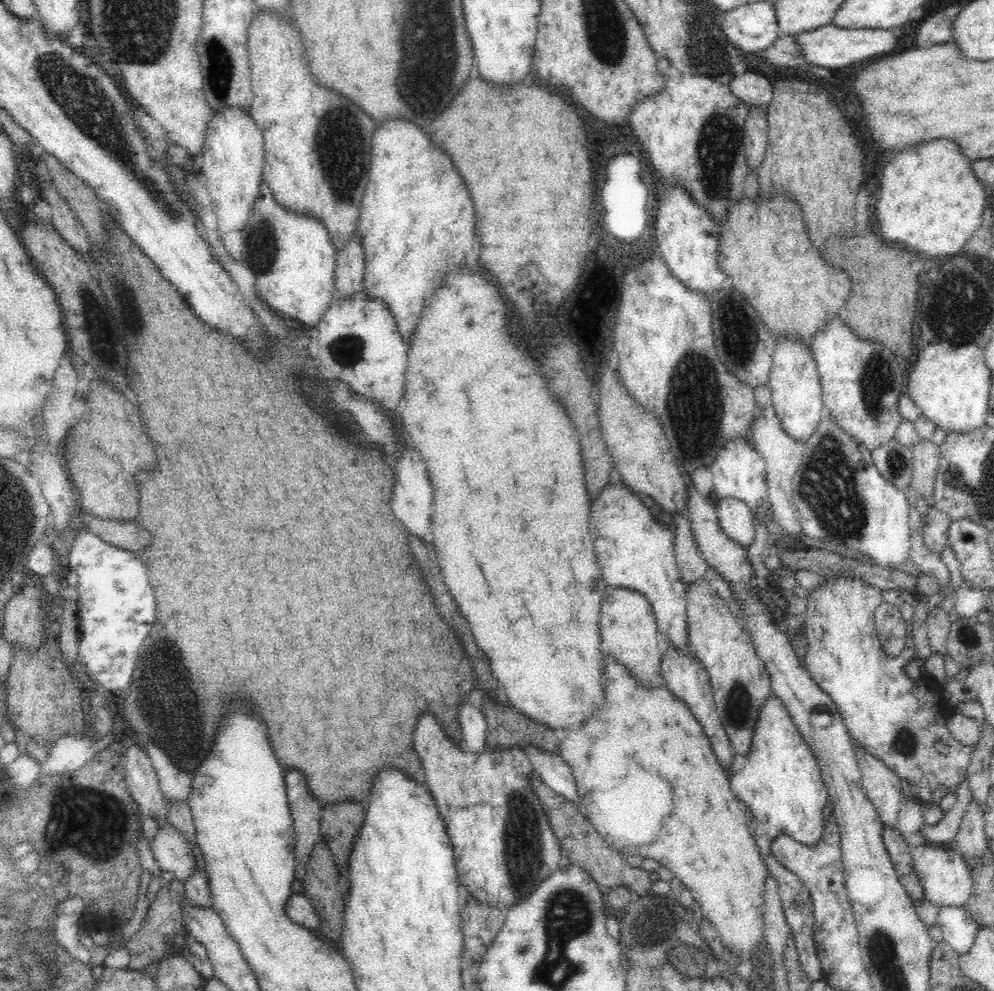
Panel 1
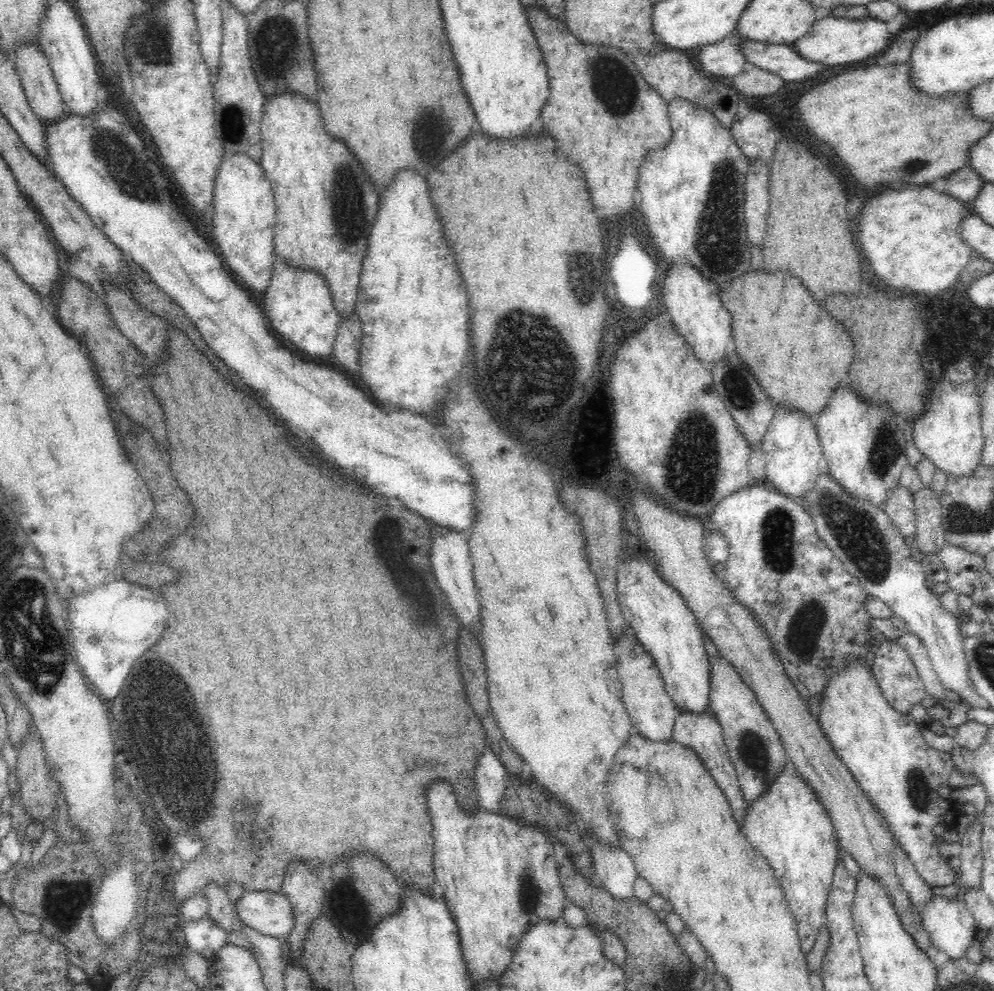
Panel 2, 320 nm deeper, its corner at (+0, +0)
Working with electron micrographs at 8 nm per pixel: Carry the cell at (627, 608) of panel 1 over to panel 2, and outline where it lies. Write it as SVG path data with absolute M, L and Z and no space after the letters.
M626 627L620 640L614 643L614 655L617 662L617 674L624 690L624 704L630 714L630 720L638 734L648 741L668 742L673 740L673 726L679 712L666 693L659 670L648 652L637 642L634 630Z

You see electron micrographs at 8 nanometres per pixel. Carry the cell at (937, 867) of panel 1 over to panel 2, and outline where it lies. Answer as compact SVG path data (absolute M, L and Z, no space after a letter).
M938 895L933 897L934 900L921 910L923 927L932 941L932 946L935 946L938 952L944 952L948 961L959 963L962 959L966 959L968 947L975 939L978 927L974 923L974 917L966 909L964 901L958 902L957 898L954 898L949 902Z

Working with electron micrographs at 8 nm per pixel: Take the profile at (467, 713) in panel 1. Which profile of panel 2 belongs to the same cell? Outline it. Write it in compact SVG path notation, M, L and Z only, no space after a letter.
M486 748L475 766L480 809L500 813L507 780L508 774L504 765L496 759L490 748Z

